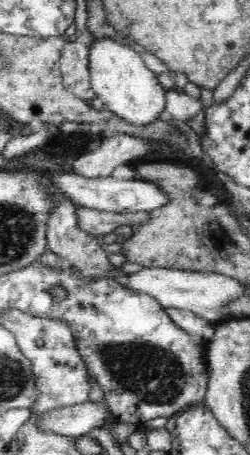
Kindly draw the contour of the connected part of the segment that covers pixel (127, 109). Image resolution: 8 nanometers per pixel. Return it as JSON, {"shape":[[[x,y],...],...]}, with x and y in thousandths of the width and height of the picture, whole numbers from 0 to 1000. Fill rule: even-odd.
{"shape":[[[432,81],[380,86],[356,108],[364,198],[384,204],[384,215],[416,224],[416,237],[524,277],[600,277],[624,268],[664,237],[668,196],[640,187],[616,158],[584,147],[568,121],[528,103]]]}

